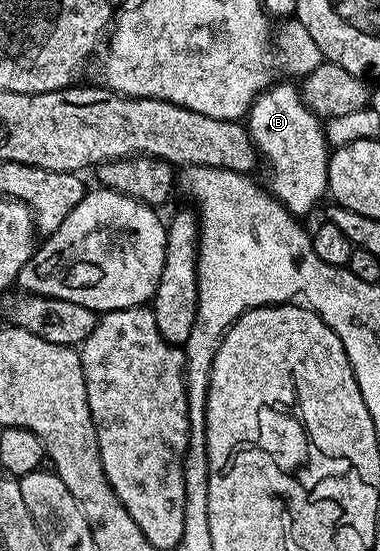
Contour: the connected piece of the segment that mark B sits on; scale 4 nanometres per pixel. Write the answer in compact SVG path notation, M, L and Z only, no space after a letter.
M271 84L269 88L258 94L250 106L248 114L248 132L250 140L254 142L255 149L270 164L269 192L282 204L295 218L302 219L305 213L310 213L318 205L318 200L327 196L328 190L328 163L331 150L328 148L326 131L323 122L311 109L302 102L299 86Z

